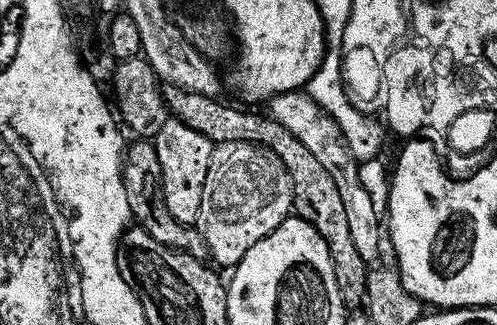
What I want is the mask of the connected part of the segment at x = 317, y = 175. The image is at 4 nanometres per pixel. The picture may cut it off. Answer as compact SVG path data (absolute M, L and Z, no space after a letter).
M168 86L164 90L164 102L168 106L171 117L177 118L182 124L194 128L196 132L202 132L214 144L221 142L254 142L265 150L272 150L278 160L286 168L290 176L292 185L292 210L295 217L306 220L318 228L318 236L326 240L326 248L330 251L330 264L334 264L334 280L338 283L338 292L342 296L345 307L356 308L365 301L369 291L370 270L369 263L362 260L362 255L355 248L354 240L350 236L350 228L346 221L346 211L342 204L340 193L334 184L334 176L326 172L317 158L282 124L278 124L273 118L269 118L265 113L254 114L253 109L238 110L234 106L227 106L216 98L207 98L201 94L195 94L189 90L183 90L177 86Z

